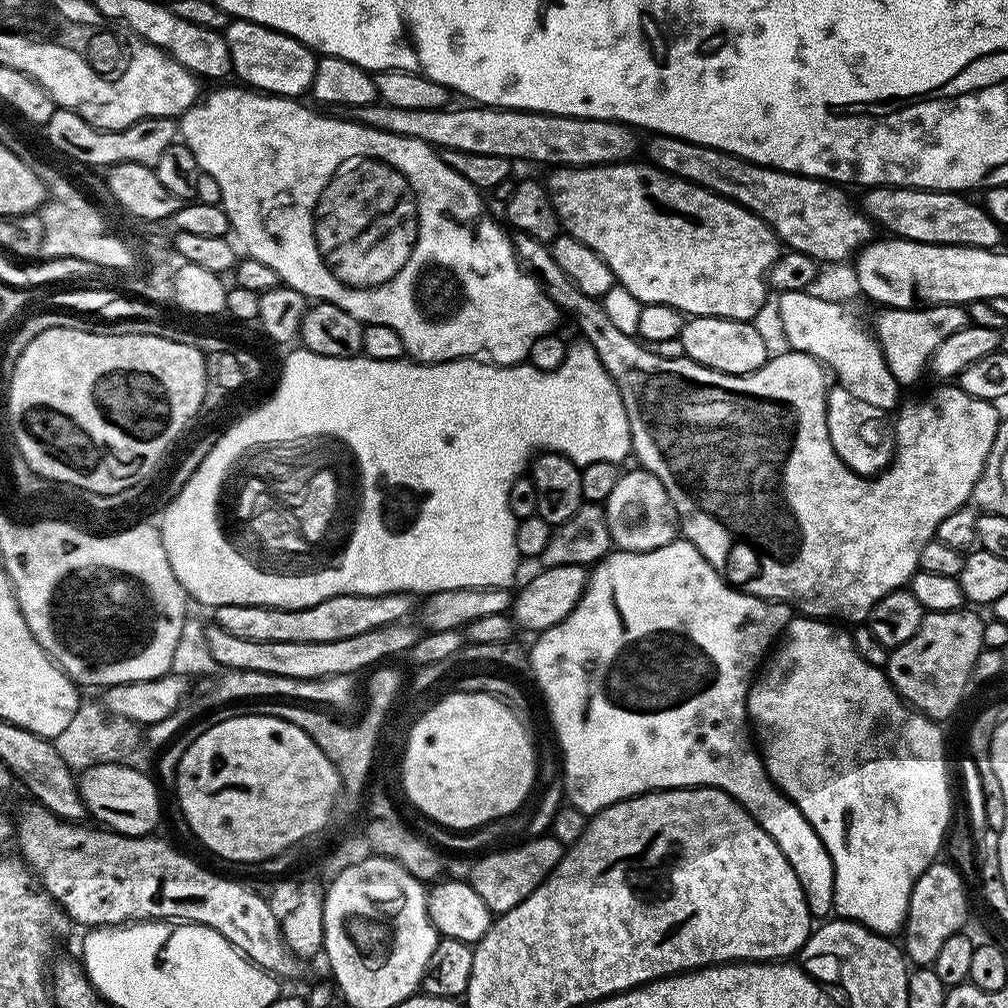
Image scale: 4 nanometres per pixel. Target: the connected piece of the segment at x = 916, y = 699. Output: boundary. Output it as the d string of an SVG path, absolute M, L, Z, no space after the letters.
M972 610L959 612L925 612L922 626L910 638L910 642L902 642L902 646L891 649L886 665L886 675L896 693L905 704L928 717L929 720L944 722L947 716L956 712L956 707L964 700L964 691L968 683L973 683L978 654L983 652L985 621L979 620Z

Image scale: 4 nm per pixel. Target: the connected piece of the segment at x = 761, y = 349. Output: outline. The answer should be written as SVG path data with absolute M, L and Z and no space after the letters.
M717 316L691 317L679 334L684 347L684 356L710 370L735 376L750 374L770 359L768 344L756 326L747 320L727 320Z

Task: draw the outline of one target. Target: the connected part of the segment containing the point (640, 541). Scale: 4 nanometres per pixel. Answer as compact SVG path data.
M646 471L624 472L618 478L618 486L604 504L606 522L610 526L610 538L613 545L621 552L645 552L658 550L678 536L678 521L674 502L666 494L666 486Z

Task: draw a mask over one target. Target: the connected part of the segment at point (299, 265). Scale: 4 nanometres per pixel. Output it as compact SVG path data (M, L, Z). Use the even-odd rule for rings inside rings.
M216 86L212 93L208 97L205 95L203 99L192 105L184 111L184 115L179 117L178 120L178 132L182 137L182 142L188 147L190 151L194 154L194 158L198 162L201 172L210 174L210 178L214 178L214 182L218 182L218 190L222 190L222 198L220 199L220 204L226 210L228 215L228 223L230 225L231 231L236 232L236 236L240 239L239 247L245 248L247 255L251 259L257 260L258 262L266 262L266 266L270 266L270 270L274 270L274 274L278 274L281 285L293 288L302 293L303 296L308 297L309 301L319 302L321 304L333 304L338 306L342 310L346 310L346 314L354 314L354 318L358 318L360 323L366 324L381 324L382 326L390 326L390 330L398 330L398 338L402 338L404 343L404 351L413 361L419 362L421 364L441 364L444 360L462 360L465 358L476 358L483 354L491 363L493 364L523 364L528 359L528 351L530 346L534 346L534 342L538 342L538 338L555 333L557 331L556 323L562 320L562 313L558 305L549 298L543 290L538 286L538 282L534 282L534 278L530 278L524 271L520 268L520 261L516 258L516 251L512 248L512 238L511 235L506 231L503 232L500 229L500 224L491 216L490 213L484 209L484 204L480 201L480 196L482 196L481 189L474 187L470 182L466 182L466 178L462 178L462 174L458 174L458 170L454 170L450 167L448 163L443 158L443 155L437 149L433 148L431 144L422 142L421 140L415 140L409 136L399 136L398 134L390 134L389 132L383 132L377 128L368 128L366 125L357 122L355 119L349 118L349 120L335 120L332 116L319 116L312 108L307 108L306 105L300 104L299 99L290 96L273 96L269 93L262 92L259 90L253 90L247 86L239 86L240 88L220 88L224 86ZM387 178L390 182L396 182L399 186L396 192L391 196L390 202L387 204L386 208L390 212L396 212L396 216L335 216L332 212L380 212L384 208L384 204L388 198L388 188L390 186L389 182L384 180ZM336 252L336 270L330 262L330 256Z

